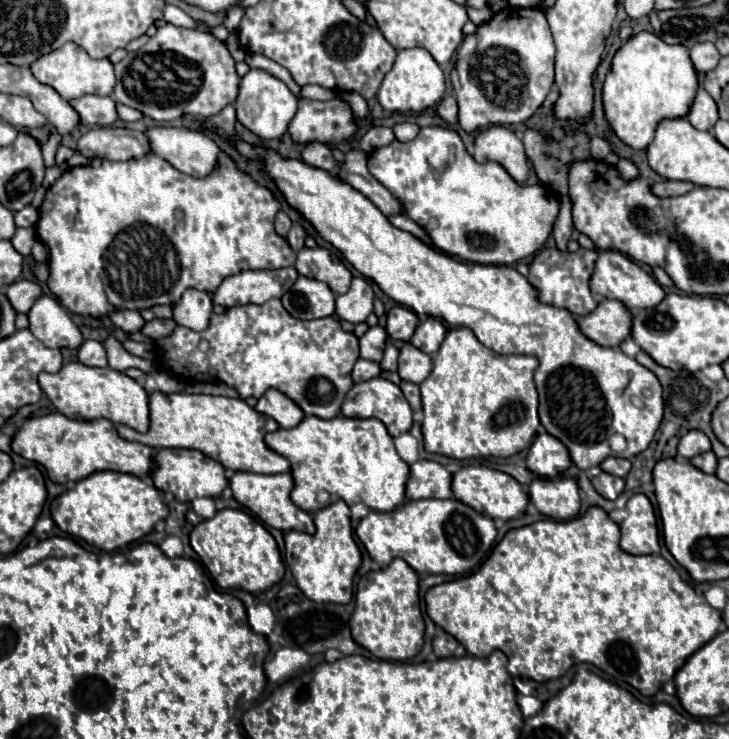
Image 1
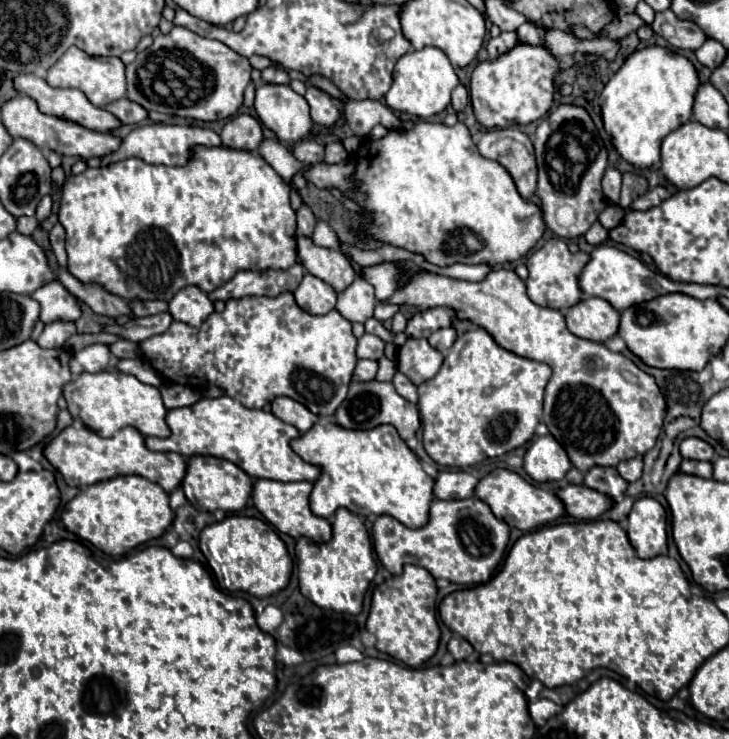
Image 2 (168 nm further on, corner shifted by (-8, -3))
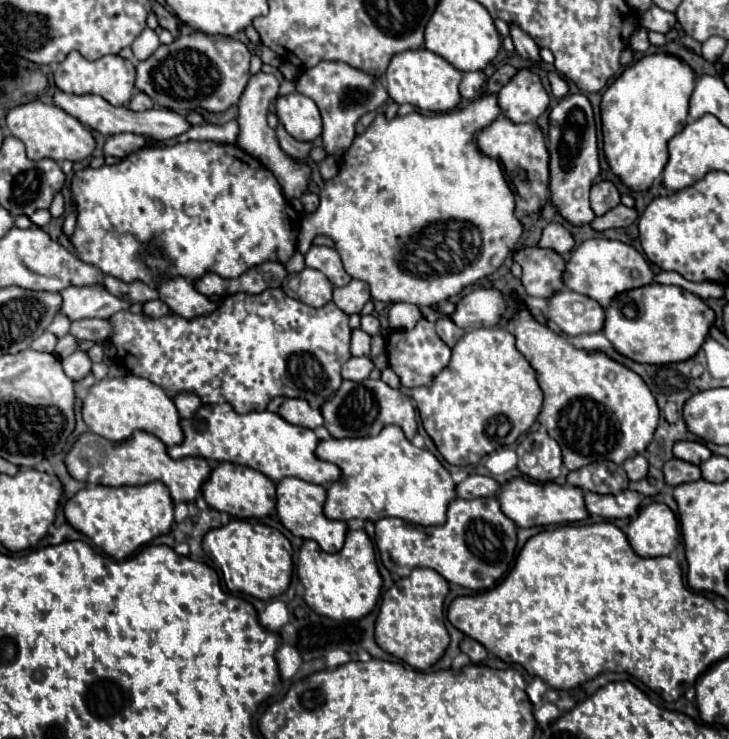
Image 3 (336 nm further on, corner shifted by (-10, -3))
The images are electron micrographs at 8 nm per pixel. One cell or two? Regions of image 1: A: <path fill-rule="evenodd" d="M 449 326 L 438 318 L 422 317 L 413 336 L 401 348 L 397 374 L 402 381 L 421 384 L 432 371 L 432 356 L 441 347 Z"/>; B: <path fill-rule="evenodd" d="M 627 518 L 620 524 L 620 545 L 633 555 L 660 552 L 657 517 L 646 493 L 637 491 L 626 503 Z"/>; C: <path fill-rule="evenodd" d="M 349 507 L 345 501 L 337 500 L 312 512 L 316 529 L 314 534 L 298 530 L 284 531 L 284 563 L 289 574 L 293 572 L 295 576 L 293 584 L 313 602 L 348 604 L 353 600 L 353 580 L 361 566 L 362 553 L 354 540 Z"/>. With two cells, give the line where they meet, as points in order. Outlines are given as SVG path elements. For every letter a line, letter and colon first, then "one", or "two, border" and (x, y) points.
A: two, border (407, 341), (419, 349), (431, 357)
B: one
C: one

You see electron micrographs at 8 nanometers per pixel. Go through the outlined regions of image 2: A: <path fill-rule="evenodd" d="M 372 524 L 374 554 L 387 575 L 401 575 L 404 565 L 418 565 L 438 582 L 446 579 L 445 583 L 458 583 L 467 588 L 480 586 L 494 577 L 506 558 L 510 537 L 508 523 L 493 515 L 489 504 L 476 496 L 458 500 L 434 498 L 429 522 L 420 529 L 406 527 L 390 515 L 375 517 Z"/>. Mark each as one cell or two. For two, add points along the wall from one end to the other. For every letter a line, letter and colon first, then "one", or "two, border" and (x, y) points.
A: one

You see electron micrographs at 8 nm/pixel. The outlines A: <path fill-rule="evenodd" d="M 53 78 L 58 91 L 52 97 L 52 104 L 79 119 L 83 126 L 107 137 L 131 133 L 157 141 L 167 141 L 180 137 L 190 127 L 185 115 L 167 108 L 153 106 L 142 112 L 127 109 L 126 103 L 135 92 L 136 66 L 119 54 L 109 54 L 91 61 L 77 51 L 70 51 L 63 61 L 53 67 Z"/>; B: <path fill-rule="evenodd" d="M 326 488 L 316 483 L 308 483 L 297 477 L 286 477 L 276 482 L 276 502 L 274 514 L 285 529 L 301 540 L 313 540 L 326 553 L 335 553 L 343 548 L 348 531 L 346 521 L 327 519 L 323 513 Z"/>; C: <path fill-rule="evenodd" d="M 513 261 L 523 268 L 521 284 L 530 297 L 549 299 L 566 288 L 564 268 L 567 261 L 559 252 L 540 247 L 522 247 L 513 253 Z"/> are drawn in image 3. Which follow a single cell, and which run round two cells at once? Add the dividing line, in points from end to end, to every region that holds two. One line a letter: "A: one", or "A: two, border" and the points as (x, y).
A: two, border (58, 90), (75, 92), (77, 94), (92, 92), (99, 94), (115, 106), (125, 106)
B: one
C: one

